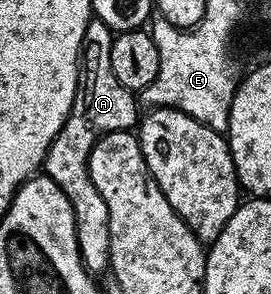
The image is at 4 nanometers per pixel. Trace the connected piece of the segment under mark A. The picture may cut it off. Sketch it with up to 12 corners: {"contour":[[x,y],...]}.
{"contour":[[87,23],[75,99],[43,166],[71,203],[81,261],[109,269],[107,203],[89,156],[139,121],[111,68],[114,31]]}

